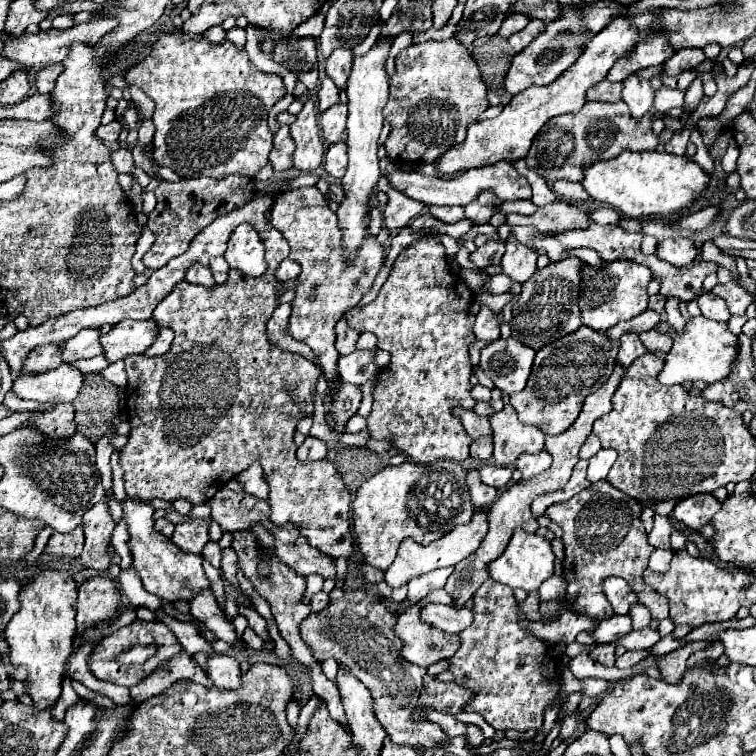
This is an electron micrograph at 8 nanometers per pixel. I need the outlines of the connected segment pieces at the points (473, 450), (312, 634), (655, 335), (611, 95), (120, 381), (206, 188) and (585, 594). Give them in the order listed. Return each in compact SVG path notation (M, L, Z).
M480 437L470 445L470 457L476 461L486 461L492 457L492 439Z
M332 589L328 607L310 613L300 625L300 635L318 663L336 659L340 667L348 669L368 687L374 699L374 715L394 743L410 747L422 745L424 751L434 751L446 741L440 725L432 721L412 721L412 711L422 691L426 669L410 665L402 657L402 641L394 635L394 621L396 617L390 605L380 595Z
M656 329L642 333L642 335L640 335L640 341L642 341L642 345L644 345L646 349L650 349L650 351L652 351L652 349L660 349L660 351L668 353L670 347L672 347L672 337L666 337L664 333L658 333Z
M600 81L596 85L592 85L586 91L586 99L594 99L594 101L620 101L620 91L622 85L620 83L610 83L610 81Z
M116 361L112 365L108 365L106 369L102 369L99 372L102 375L102 379L118 385L118 387L124 387L126 385L126 371L124 371L124 361Z
M228 175L224 179L180 179L178 183L162 181L154 193L158 197L158 205L148 217L148 227L156 231L156 241L144 255L144 265L148 269L164 267L172 257L182 255L190 247L190 241L198 235L198 231L210 225L216 217L246 205L254 197L254 181L242 175Z
M608 481L592 483L586 491L574 495L566 503L556 503L546 509L546 517L558 523L564 531L564 579L566 579L566 605L558 605L558 601L544 601L540 605L542 615L556 617L564 609L576 615L588 615L594 619L594 627L588 633L594 633L602 619L614 615L610 601L602 591L602 583L608 577L626 579L636 593L650 593L654 597L640 597L640 603L646 605L654 619L662 621L668 617L668 601L666 597L658 597L658 593L644 583L642 573L648 569L648 559L654 547L648 543L644 525L640 521L642 505L640 501L628 497L626 493L612 487Z

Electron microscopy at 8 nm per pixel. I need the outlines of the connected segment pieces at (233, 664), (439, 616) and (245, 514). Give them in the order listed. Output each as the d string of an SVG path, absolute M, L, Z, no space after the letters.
M210 653L206 661L206 675L214 681L216 687L222 689L238 689L240 681L240 667L238 661L224 653Z
M426 605L426 615L422 615L424 621L430 621L434 627L446 633L460 633L474 621L474 613L468 607L454 609L450 605Z
M228 487L218 489L210 499L208 507L212 509L210 517L222 527L222 531L248 531L254 525L268 529L270 523L270 505L248 493L236 493Z

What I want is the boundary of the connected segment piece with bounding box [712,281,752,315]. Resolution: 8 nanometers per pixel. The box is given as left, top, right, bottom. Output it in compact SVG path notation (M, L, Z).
M728 281L726 285L716 285L712 293L722 297L728 303L728 309L732 315L744 315L746 307L752 303L752 295L736 281Z

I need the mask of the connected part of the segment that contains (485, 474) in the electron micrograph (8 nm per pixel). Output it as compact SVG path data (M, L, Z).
M482 465L480 467L480 481L484 485L490 485L490 487L496 487L496 489L502 489L510 477L512 477L512 471L514 467L500 467L500 465Z

